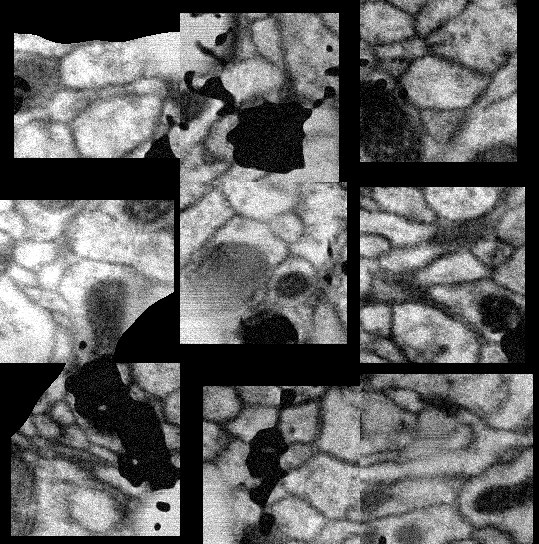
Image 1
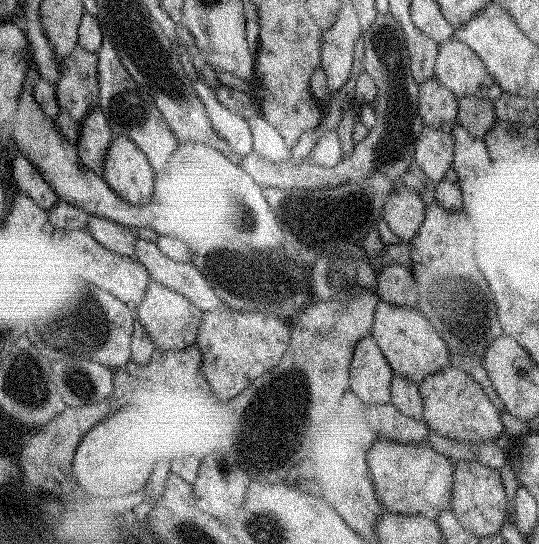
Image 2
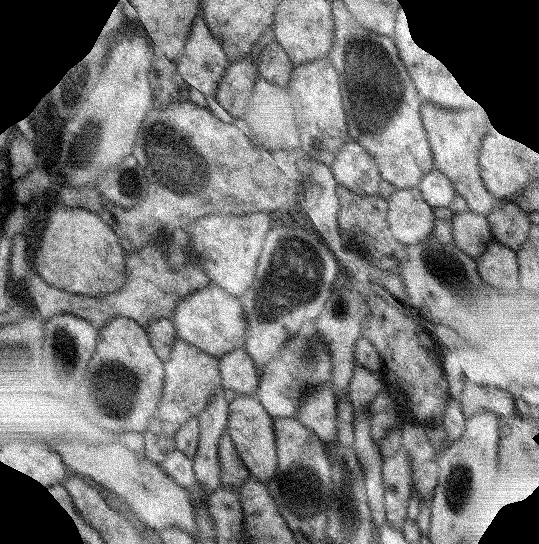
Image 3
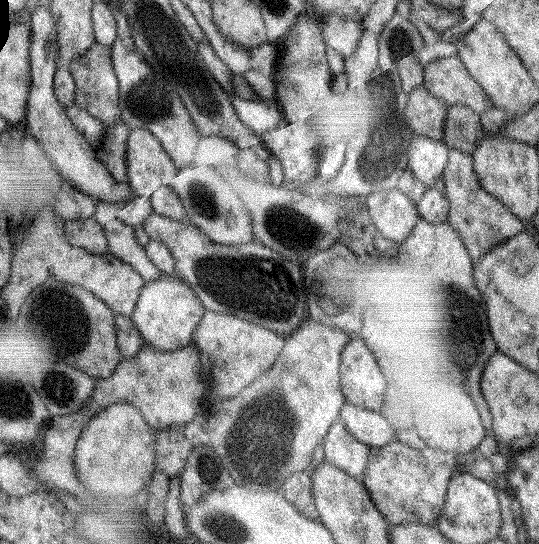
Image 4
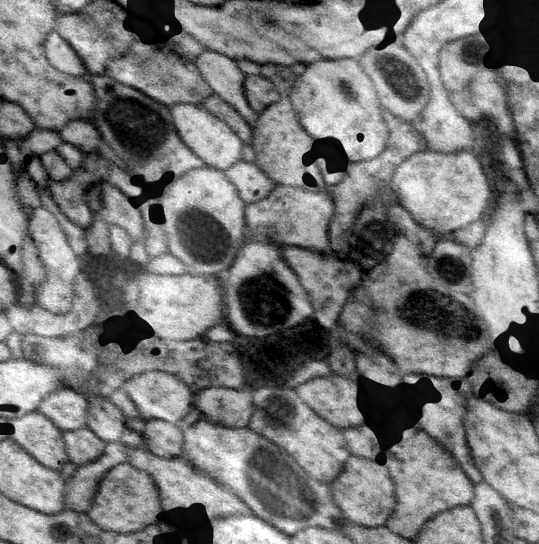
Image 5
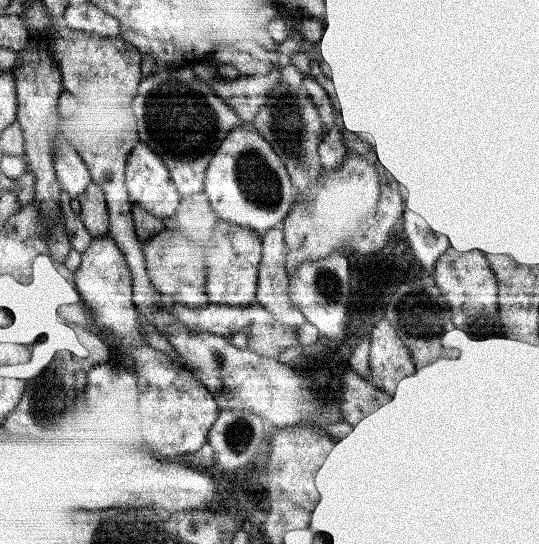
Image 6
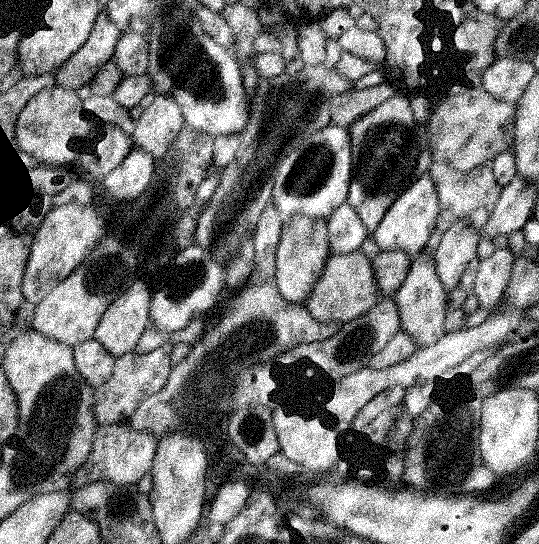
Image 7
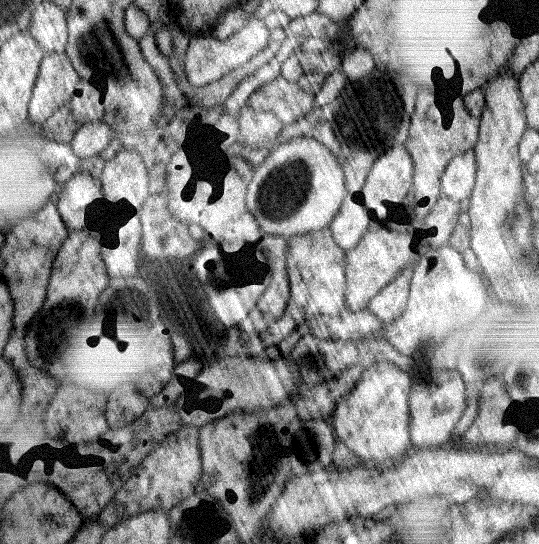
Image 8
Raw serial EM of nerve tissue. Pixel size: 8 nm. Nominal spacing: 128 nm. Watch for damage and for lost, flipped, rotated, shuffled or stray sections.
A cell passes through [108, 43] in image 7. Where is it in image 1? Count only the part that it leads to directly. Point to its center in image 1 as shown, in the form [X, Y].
[159, 375]

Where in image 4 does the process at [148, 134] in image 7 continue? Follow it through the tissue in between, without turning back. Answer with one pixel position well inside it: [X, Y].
[392, 214]

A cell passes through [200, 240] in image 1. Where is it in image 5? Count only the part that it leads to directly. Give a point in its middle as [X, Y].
[286, 150]

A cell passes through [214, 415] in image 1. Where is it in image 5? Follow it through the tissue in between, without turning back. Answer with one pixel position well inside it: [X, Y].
[84, 445]

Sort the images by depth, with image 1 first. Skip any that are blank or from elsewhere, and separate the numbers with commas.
1, 2, 4, 3, 5, 8, 6, 7

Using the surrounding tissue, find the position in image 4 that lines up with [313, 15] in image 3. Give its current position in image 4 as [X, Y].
[462, 421]

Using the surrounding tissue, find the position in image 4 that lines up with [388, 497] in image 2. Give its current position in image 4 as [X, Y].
[375, 506]

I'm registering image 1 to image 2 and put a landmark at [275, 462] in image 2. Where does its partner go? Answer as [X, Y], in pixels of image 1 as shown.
[423, 138]

